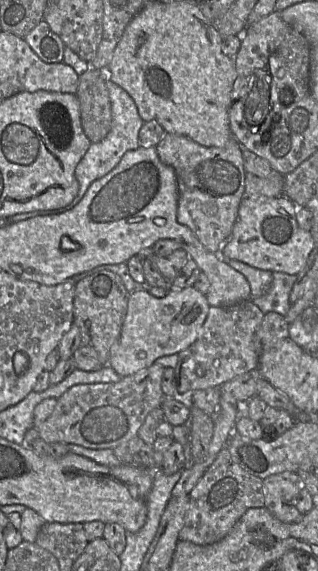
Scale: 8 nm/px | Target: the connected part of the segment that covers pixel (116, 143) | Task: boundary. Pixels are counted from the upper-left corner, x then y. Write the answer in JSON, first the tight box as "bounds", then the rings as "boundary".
{"bounds":[62,76,144,210],"boundary":[[[107,76],[112,110],[112,126],[108,135],[100,142],[91,143],[89,149],[75,168],[75,177],[79,183],[79,191],[71,204],[62,207],[69,210],[73,208],[85,195],[89,186],[97,179],[111,172],[120,162],[127,151],[136,150],[140,147],[139,131],[144,123],[138,113],[137,106],[132,97],[119,85]]]}

